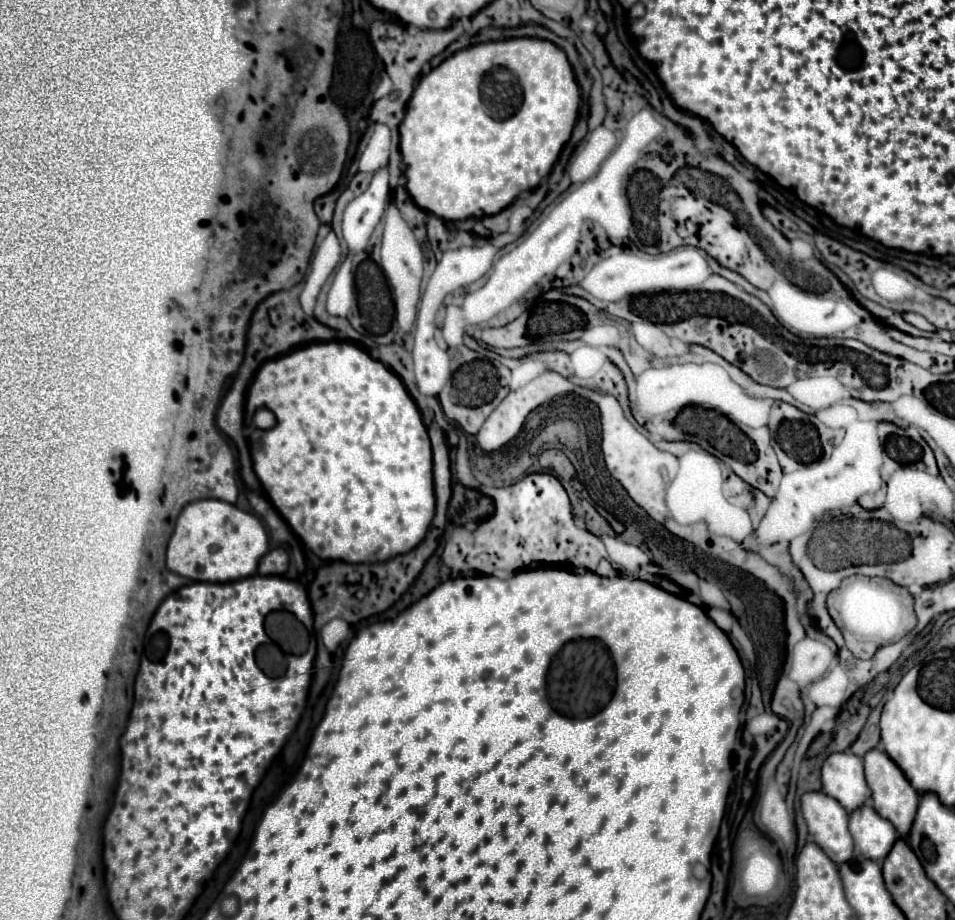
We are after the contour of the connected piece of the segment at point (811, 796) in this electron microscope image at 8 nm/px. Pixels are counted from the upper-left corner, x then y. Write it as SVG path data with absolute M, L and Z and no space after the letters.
M822 791L802 795L802 815L808 823L810 839L834 861L852 859L854 843L848 835L848 813L844 807Z

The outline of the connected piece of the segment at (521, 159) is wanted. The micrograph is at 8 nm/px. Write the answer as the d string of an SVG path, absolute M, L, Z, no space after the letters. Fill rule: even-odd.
M518 37L460 49L424 75L408 101L406 117L400 125L400 151L408 193L418 207L448 221L462 221L468 217L480 219L500 213L522 191L534 189L542 177L550 173L564 143L572 135L578 105L580 87L574 79L572 65L566 53L552 41ZM506 113L514 115L504 119Z

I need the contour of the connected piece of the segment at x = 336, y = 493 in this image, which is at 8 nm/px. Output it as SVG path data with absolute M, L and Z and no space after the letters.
M322 341L322 343L306 345L302 349L286 353L278 359L270 359L268 363L264 363L264 367L260 367L260 371L248 391L246 411L258 411L260 407L270 409L276 415L276 425L268 431L254 429L248 437L254 471L256 471L258 479L262 481L262 487L270 495L272 503L280 511L280 515L288 521L292 531L306 543L306 547L312 549L314 555L318 555L320 559L340 559L346 563L378 563L378 561L386 561L394 555L412 551L424 539L424 535L434 519L434 509L436 509L430 437L428 437L428 431L420 419L420 411L418 411L414 399L408 395L400 377L396 373L392 373L384 363L372 359L366 351L362 351L360 347L356 347L356 343L350 343L350 341Z

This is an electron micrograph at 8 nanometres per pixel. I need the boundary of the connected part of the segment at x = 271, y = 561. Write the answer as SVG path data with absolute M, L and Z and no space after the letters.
M280 547L278 549L272 549L260 561L258 573L260 575L282 575L288 569L288 561L290 561L290 557L288 557L288 553L284 549L280 549Z

